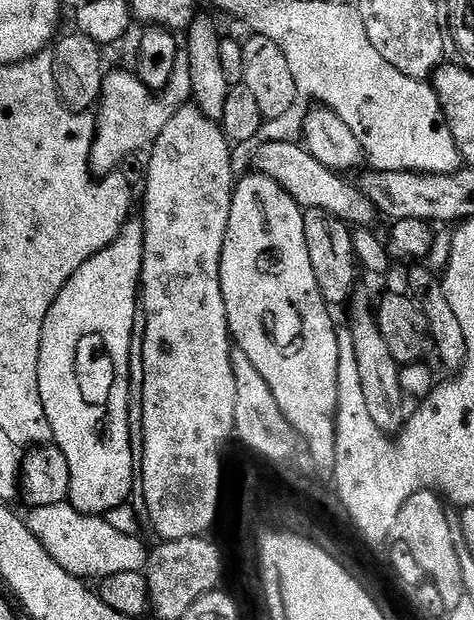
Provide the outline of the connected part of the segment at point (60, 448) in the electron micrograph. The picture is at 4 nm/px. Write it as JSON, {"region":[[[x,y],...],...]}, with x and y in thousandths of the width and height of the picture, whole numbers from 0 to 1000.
{"region":[[[276,353],[257,365],[255,377],[230,395],[219,398],[177,431],[169,431],[135,456],[127,476],[118,476],[118,489],[101,502],[101,515],[93,515],[93,534],[84,547],[84,592],[80,610],[84,611],[84,644],[93,650],[93,669],[101,669],[101,682],[110,700],[112,716],[120,729],[143,740],[148,755],[148,800],[146,813],[165,819],[171,827],[196,827],[222,831],[245,818],[268,813],[276,795],[287,789],[287,726],[272,719],[272,682],[270,682],[270,637],[272,637],[272,560],[278,553],[278,534],[283,510],[295,503],[295,455],[300,452],[300,358]]]}

